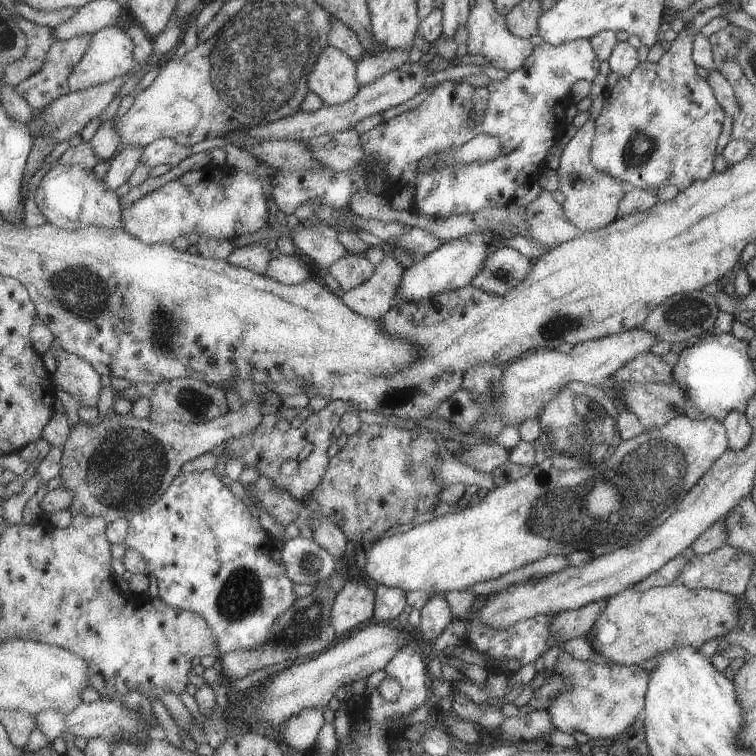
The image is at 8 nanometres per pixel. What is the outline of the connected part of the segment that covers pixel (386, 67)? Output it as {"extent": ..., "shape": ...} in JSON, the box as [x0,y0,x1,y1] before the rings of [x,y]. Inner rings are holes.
{"extent":[357,50,409,86],"shape":[[[385,50],[375,53],[374,56],[364,57],[357,61],[357,80],[363,86],[382,74],[389,72],[391,68],[397,68],[408,60],[409,50],[393,50],[393,54],[388,54]]]}

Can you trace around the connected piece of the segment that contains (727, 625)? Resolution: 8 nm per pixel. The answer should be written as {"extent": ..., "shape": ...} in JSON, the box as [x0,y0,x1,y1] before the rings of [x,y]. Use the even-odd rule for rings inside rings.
{"extent":[589,584,737,665],"shape":[[[670,584],[639,592],[627,587],[607,598],[589,630],[591,636],[597,636],[600,624],[615,624],[615,640],[610,644],[602,644],[594,638],[590,646],[605,660],[620,665],[639,665],[642,660],[665,653],[673,647],[689,646],[698,650],[708,640],[719,639],[737,628],[737,618],[737,597],[715,589],[690,589]]]}

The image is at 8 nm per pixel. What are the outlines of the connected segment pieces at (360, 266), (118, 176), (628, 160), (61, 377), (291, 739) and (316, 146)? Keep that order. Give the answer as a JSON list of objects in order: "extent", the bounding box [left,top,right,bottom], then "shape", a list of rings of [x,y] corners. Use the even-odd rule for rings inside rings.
[{"extent":[328,253,374,292],"shape":[[[353,253],[343,255],[328,267],[328,273],[339,283],[340,292],[363,283],[374,270],[374,266],[363,255]]]},{"extent":[103,145,142,191],"shape":[[[125,145],[118,149],[109,160],[110,167],[103,178],[108,189],[115,191],[131,176],[135,167],[139,165],[138,160],[141,153],[142,146],[139,145]]]},{"extent":[590,1,740,191],"shape":[[[728,1],[718,2],[717,4],[711,5],[711,7],[698,10],[689,20],[688,23],[676,34],[675,39],[669,42],[668,49],[663,53],[663,56],[659,58],[656,63],[650,63],[645,60],[643,62],[637,63],[637,66],[633,67],[633,70],[626,74],[625,76],[619,77],[615,85],[604,94],[603,107],[594,119],[596,124],[595,128],[595,138],[592,140],[592,146],[590,148],[590,160],[593,166],[597,170],[603,171],[608,175],[611,175],[617,180],[623,181],[624,183],[629,183],[633,188],[654,191],[655,189],[667,186],[676,186],[679,191],[686,189],[691,186],[693,182],[698,180],[705,180],[711,174],[711,162],[713,162],[713,154],[715,154],[715,142],[717,142],[717,136],[719,136],[719,130],[721,130],[721,124],[725,120],[725,113],[720,107],[720,103],[716,100],[715,94],[712,92],[712,88],[709,86],[708,81],[695,71],[695,63],[691,57],[692,52],[692,40],[694,34],[699,33],[699,28],[708,22],[711,18],[715,16],[722,16],[729,12],[729,10],[736,10],[740,6],[736,7]]]},{"extent":[52,343,100,407],"shape":[[[58,343],[54,356],[56,357],[57,370],[52,374],[53,382],[57,388],[61,388],[80,401],[80,406],[96,407],[98,401],[100,374],[76,354],[67,352]]]},{"extent":[280,708,323,750],"shape":[[[304,708],[283,722],[280,739],[285,747],[301,750],[314,745],[323,722],[322,708]]]},{"extent":[302,129,366,172],"shape":[[[353,129],[334,135],[319,135],[302,143],[323,168],[336,172],[347,171],[354,163],[361,163],[366,158],[359,144],[359,137]]]}]

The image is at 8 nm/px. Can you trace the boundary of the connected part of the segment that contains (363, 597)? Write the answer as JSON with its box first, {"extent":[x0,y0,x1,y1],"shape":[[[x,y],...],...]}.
{"extent":[330,580,374,636],"shape":[[[345,580],[330,608],[331,624],[337,636],[357,622],[371,618],[374,590],[361,581]]]}

